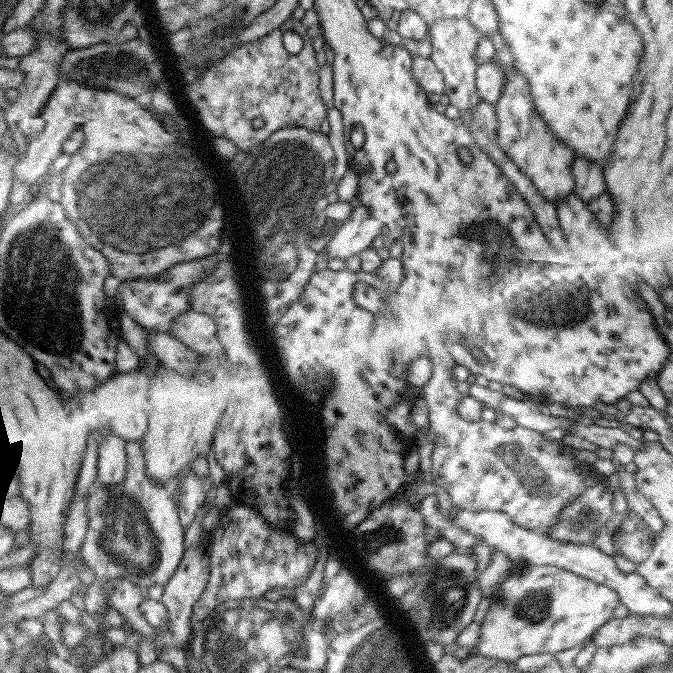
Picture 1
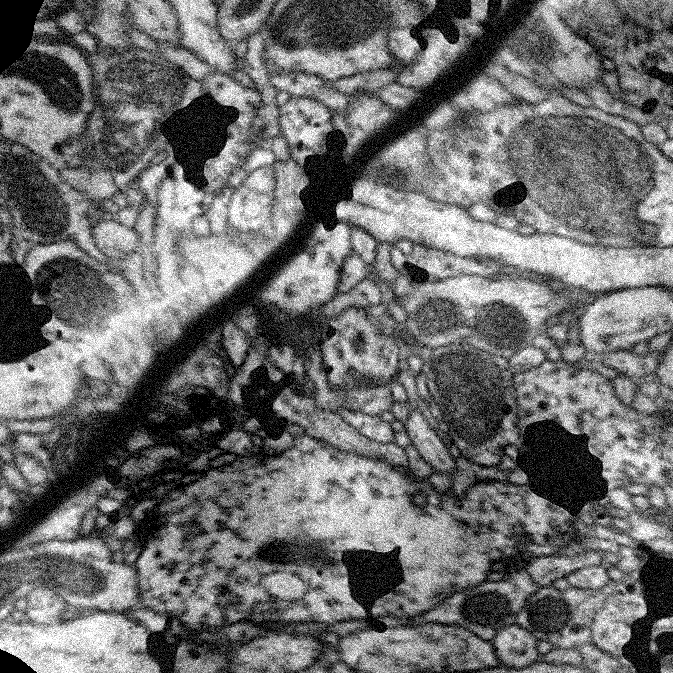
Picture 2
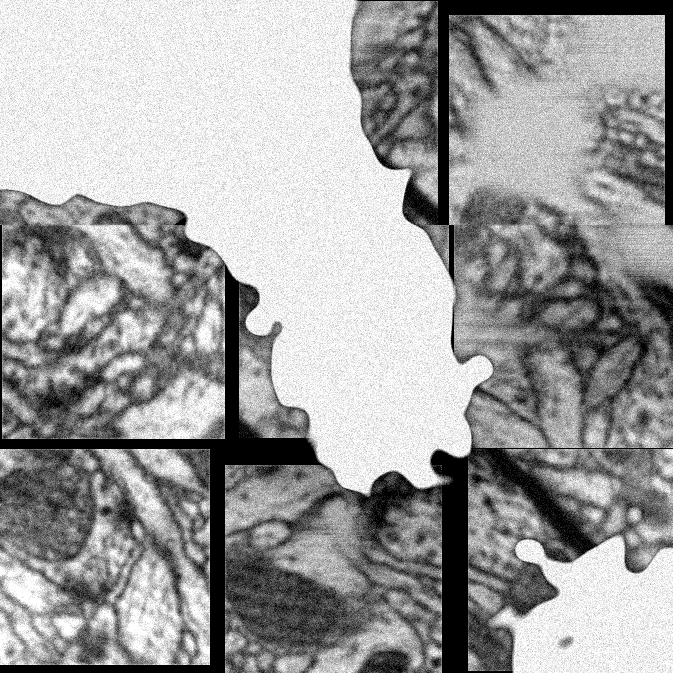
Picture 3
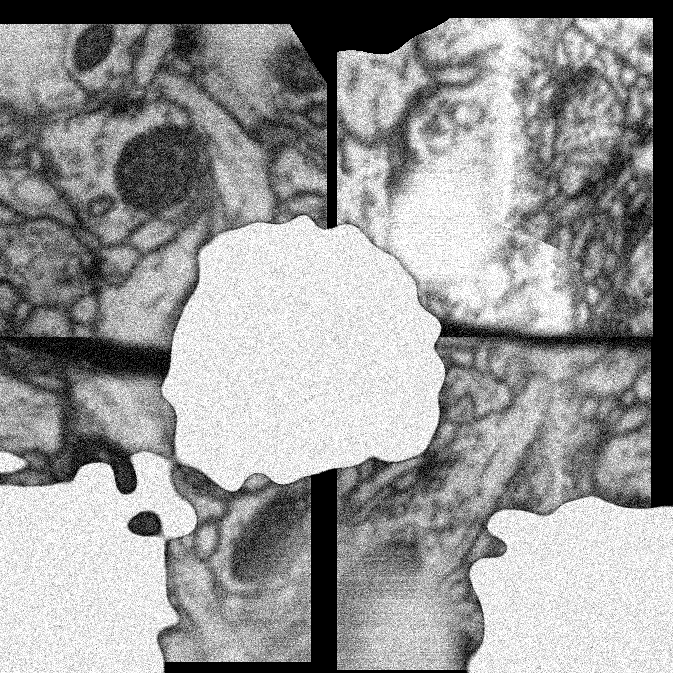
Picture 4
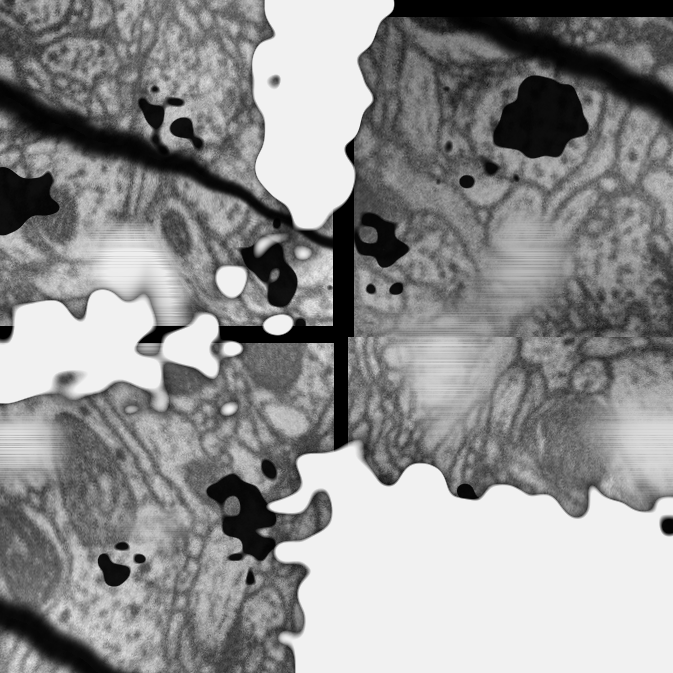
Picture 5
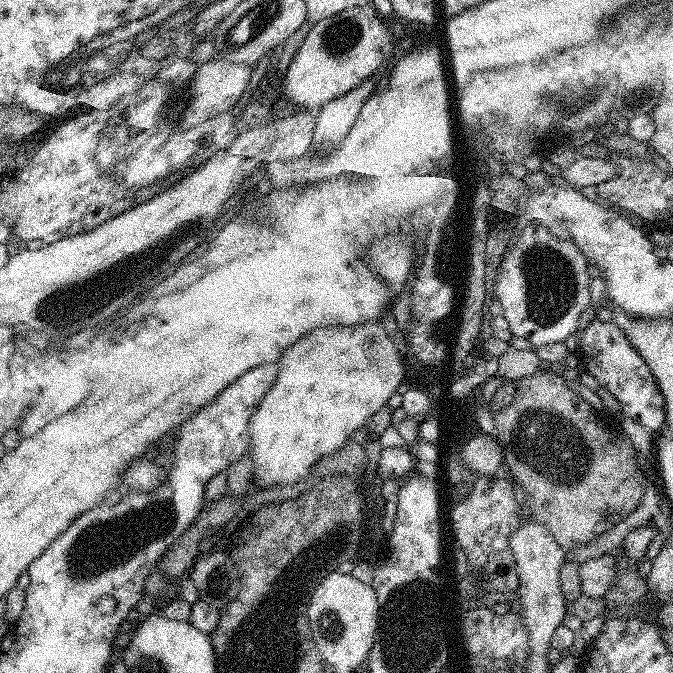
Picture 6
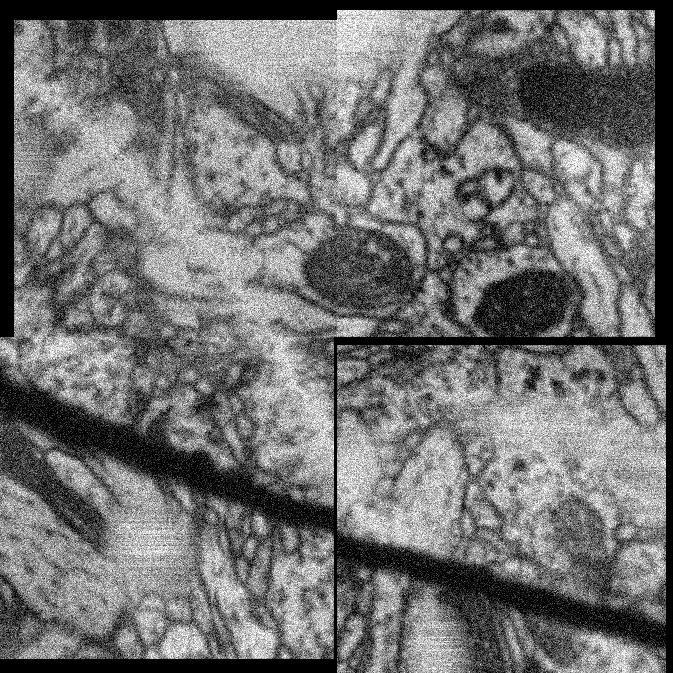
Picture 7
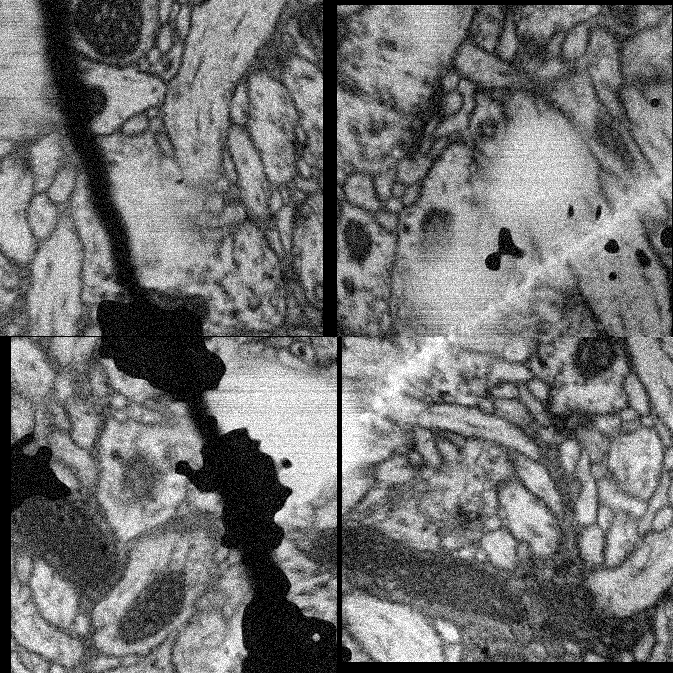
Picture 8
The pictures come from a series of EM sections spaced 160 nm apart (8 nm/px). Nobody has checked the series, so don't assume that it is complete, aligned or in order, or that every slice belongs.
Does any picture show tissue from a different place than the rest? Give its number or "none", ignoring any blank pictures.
6

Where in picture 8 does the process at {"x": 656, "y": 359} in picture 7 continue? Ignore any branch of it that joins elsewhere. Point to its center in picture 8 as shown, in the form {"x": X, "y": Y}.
{"x": 10, "y": 197}

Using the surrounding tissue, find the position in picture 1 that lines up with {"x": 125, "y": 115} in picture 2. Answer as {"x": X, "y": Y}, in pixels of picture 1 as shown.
{"x": 260, "y": 642}

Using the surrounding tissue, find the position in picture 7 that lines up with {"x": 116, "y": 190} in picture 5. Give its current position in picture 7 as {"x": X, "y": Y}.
{"x": 185, "y": 157}

